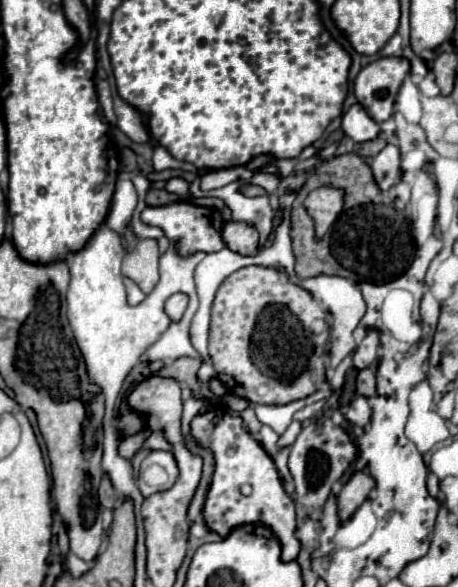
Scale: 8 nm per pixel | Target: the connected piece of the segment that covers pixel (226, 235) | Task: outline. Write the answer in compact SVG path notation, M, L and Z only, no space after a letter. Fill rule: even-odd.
M236 221L226 223L222 229L222 239L228 249L238 251L242 255L244 253L252 255L258 251L258 233L248 223L236 223Z

